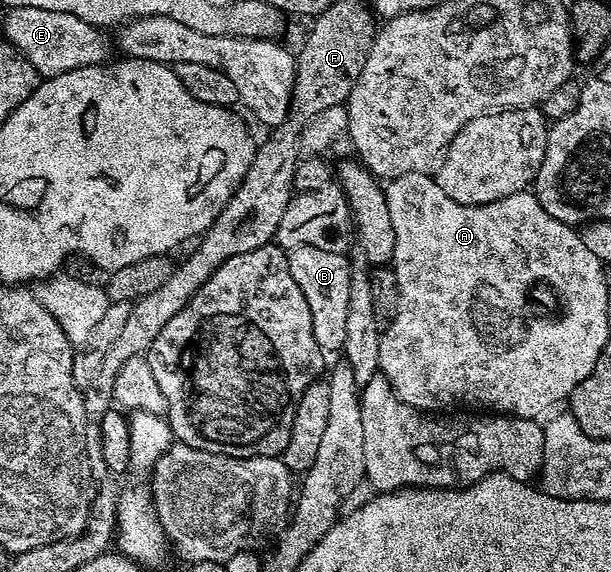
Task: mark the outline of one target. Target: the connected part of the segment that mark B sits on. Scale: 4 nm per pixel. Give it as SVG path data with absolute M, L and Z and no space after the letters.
M299 246L289 252L291 278L299 282L303 298L307 298L307 310L311 310L311 326L315 330L315 342L322 352L340 353L347 338L347 304L351 298L351 260L344 252L319 250L319 246Z

